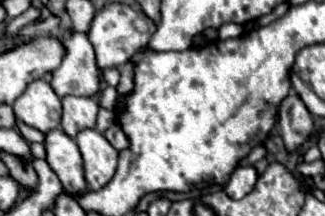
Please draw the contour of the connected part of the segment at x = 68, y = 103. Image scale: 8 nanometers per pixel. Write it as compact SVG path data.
M62 97L62 129L70 137L76 137L82 129L92 129L96 125L98 115L98 101L94 97Z

